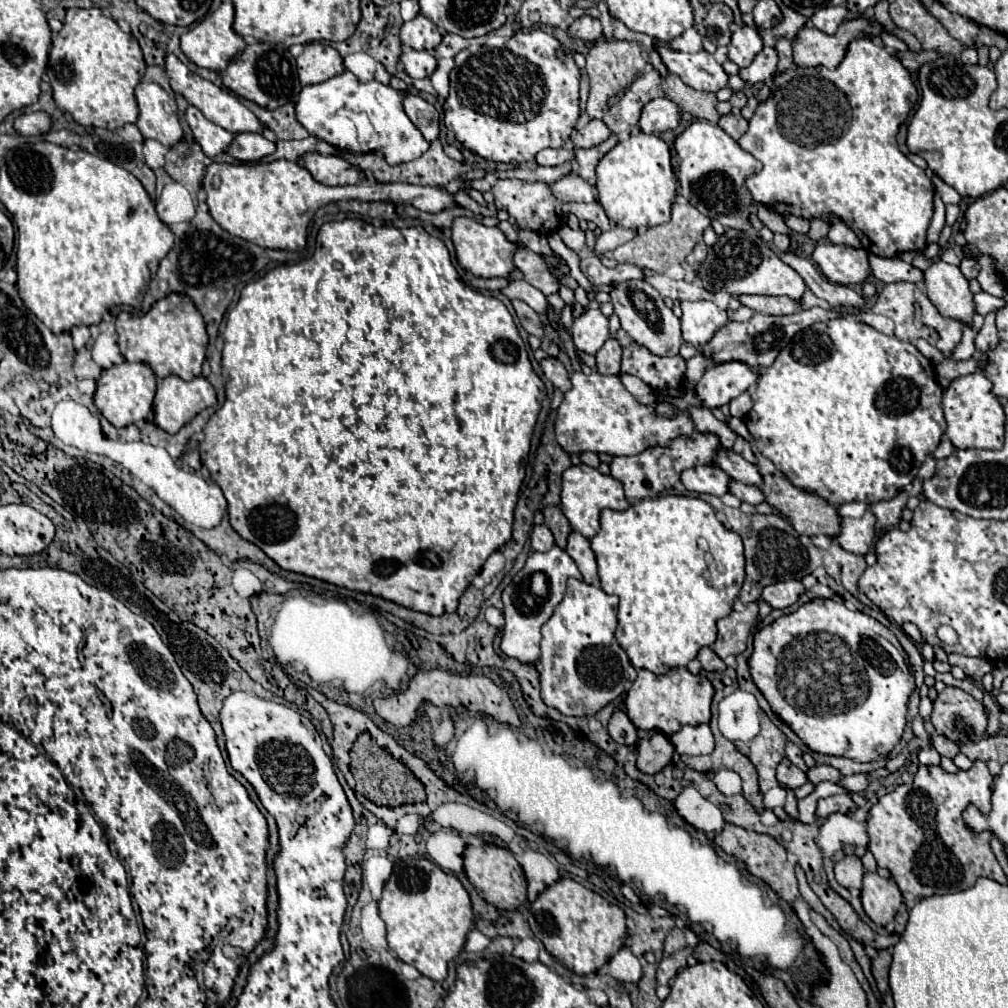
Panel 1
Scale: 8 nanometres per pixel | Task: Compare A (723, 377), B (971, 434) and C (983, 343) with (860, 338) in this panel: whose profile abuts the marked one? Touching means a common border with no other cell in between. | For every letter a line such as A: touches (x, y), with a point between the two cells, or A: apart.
A: touches (754, 384)
B: touches (943, 411)
C: apart

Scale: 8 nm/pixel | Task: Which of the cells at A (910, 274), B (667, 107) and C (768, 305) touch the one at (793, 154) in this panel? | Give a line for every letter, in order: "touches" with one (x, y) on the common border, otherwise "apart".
A: touches (882, 256)
B: apart
C: apart

